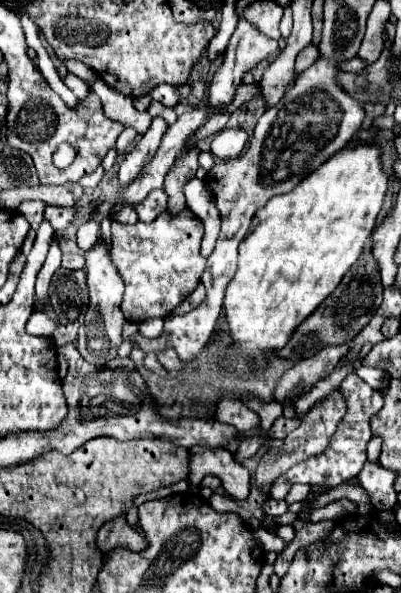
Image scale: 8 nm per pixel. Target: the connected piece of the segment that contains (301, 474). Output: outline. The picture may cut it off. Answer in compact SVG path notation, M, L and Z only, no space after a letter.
M350 373L344 381L342 381L342 393L346 397L346 405L348 405L348 411L346 411L346 417L340 421L338 425L338 431L334 433L330 445L326 447L324 453L320 453L318 457L310 457L306 459L304 463L298 463L294 465L290 471L286 471L282 477L278 477L272 485L270 494L274 499L283 500L290 487L296 485L296 483L304 483L304 485L316 485L316 487L336 487L340 485L342 481L346 479L354 479L360 469L364 467L364 463L367 461L367 445L372 437L370 433L370 417L382 407L382 392L372 389L370 385L362 381L356 373Z

